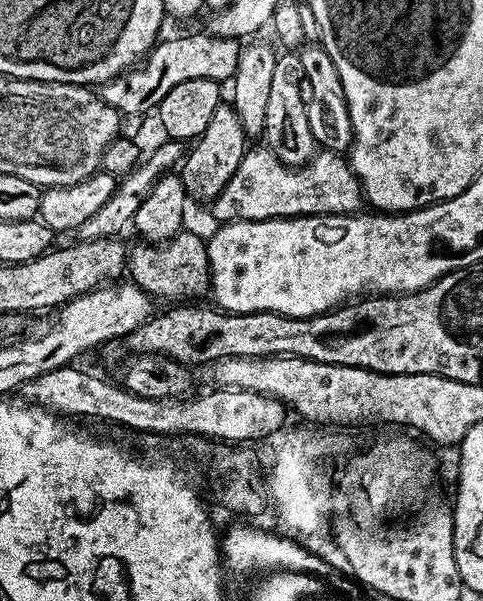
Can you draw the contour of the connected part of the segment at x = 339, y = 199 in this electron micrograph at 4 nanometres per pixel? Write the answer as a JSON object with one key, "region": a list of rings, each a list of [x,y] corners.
{"region":[[[322,149],[300,167],[285,167],[270,150],[261,150],[247,150],[226,188],[209,204],[219,224],[293,215],[353,215],[363,210],[362,185],[345,154]]]}

